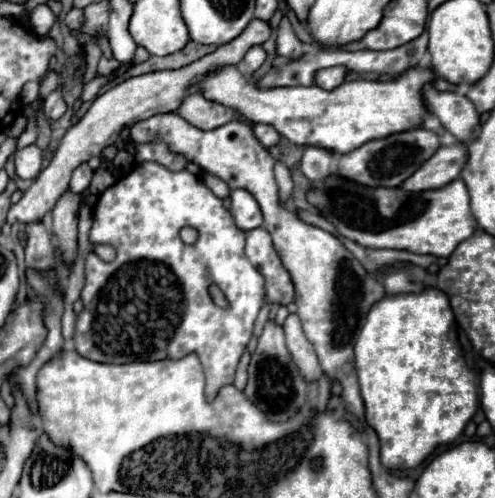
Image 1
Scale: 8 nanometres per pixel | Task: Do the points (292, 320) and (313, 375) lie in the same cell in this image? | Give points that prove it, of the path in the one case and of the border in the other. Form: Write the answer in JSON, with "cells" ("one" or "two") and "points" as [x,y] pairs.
{"cells":"one","points":[[294,349]]}

